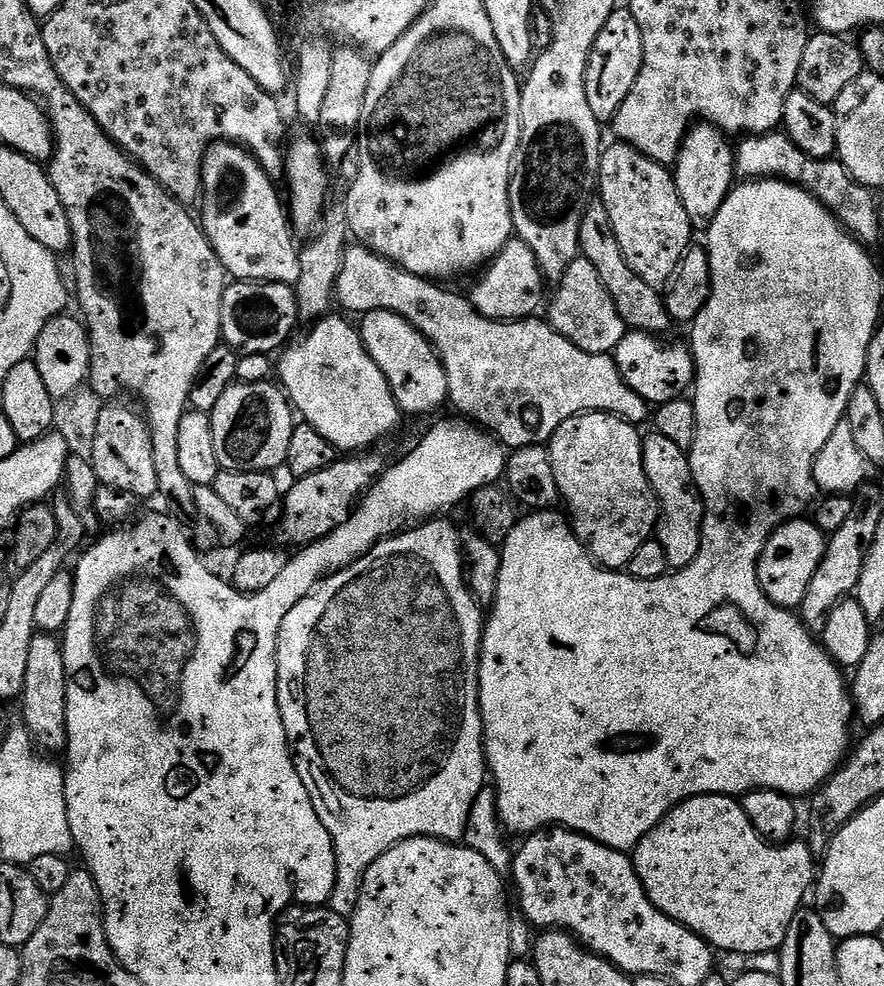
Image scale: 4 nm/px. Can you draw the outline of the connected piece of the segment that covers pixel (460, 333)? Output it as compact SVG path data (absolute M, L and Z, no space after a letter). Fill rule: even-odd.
M352 246L345 251L342 274L338 274L336 300L339 307L341 304L345 308L345 313L363 314L386 310L406 318L410 326L414 326L429 340L440 356L440 361L444 363L451 407L456 407L461 417L487 429L505 449L515 450L531 444L547 445L558 426L562 426L562 422L580 416L583 412L609 412L612 416L620 416L637 426L643 425L642 422L647 416L649 419L648 401L634 394L630 386L626 386L611 355L591 356L578 350L574 342L562 338L562 334L552 329L551 324L544 318L486 318L476 311L467 295L459 296L448 288L439 288L440 286L423 276L410 274L397 264L391 264L386 257L371 252L369 248Z

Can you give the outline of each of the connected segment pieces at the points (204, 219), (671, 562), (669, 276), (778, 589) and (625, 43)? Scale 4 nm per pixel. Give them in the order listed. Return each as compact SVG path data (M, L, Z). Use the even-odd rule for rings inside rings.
M217 142L208 149L200 167L200 199L198 201L198 223L206 238L218 254L225 273L236 282L263 282L266 284L290 284L298 282L300 248L290 223L285 205L280 205L273 179L265 174L264 167L255 156L238 144Z
M655 430L649 431L649 436L647 433L643 437L643 441L642 458L644 459L646 478L650 482L650 486L655 490L656 503L660 506L660 514L656 518L654 538L662 546L662 550L666 550L666 562L669 569L679 570L690 566L690 562L694 562L694 558L698 558L698 546L702 542L704 502L698 486L694 482L694 474L688 461L688 453L683 452L678 446L674 446L674 442L662 438L662 434L658 434Z
M612 142L600 153L598 200L606 206L606 214L610 214L614 234L618 234L618 246L622 246L630 270L634 270L634 274L651 288L663 289L680 271L680 263L684 261L694 235L690 218L686 218L686 206L682 206L682 198L678 198L675 175L665 165L646 158L630 145Z
M808 518L786 520L773 530L756 564L756 577L766 598L780 608L799 609L802 598L806 598L810 578L814 578L814 570L818 570L827 545L826 533Z
M617 7L610 18L606 18L606 26L602 26L602 34L598 34L586 66L586 102L590 102L594 118L611 122L616 117L622 102L626 102L626 94L634 90L634 82L638 82L638 74L643 65L642 30L638 30L638 22L634 22L634 14L627 7Z

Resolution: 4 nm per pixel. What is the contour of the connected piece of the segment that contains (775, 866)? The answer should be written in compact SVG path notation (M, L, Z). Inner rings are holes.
M692 796L682 801L677 808L671 808L666 815L636 844L634 849L634 863L640 884L644 892L650 898L650 902L662 914L666 914L674 922L686 926L694 934L698 934L706 943L711 944L713 949L724 952L737 952L740 958L750 954L762 954L763 952L779 952L784 945L786 930L790 930L790 922L794 914L800 911L805 903L804 895L811 893L814 881L818 876L818 860L808 849L803 839L793 838L783 844L773 844L762 839L754 830L750 818L744 813L744 805L739 799L730 796Z

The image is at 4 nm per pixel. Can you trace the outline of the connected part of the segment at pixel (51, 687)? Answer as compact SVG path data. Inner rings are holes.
M37 631L30 642L30 655L26 661L26 682L23 727L32 735L32 742L44 754L63 753L68 746L66 722L66 658L64 645L53 633Z

